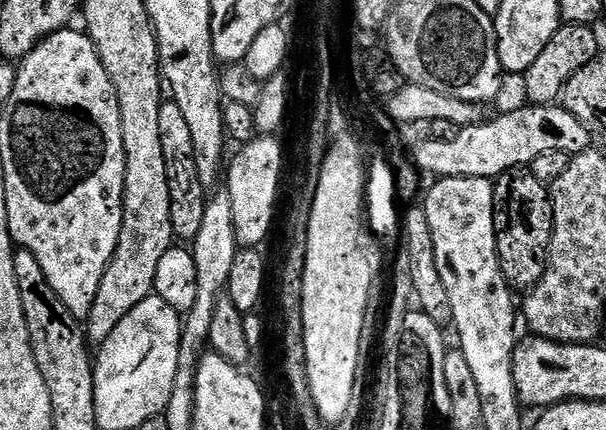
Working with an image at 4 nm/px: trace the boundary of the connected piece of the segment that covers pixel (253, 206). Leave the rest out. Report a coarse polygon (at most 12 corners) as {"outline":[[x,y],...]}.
{"outline":[[263,134],[226,169],[235,238],[271,232],[283,148]]}

